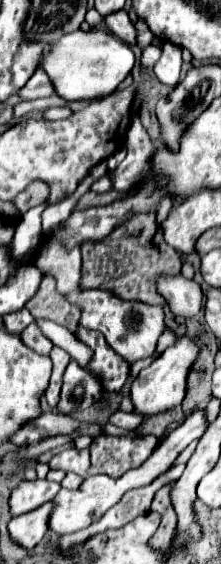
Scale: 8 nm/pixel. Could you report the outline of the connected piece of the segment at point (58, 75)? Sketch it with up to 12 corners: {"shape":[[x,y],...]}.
{"shape":[[76,30],[44,54],[58,96],[112,94],[136,56],[106,30]]}

